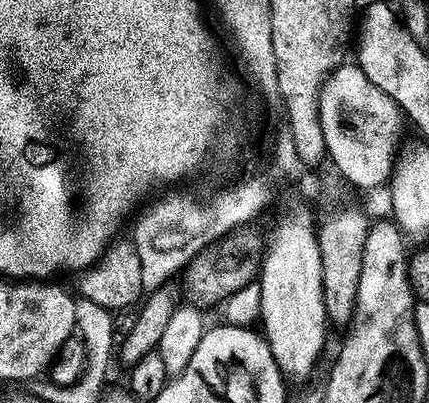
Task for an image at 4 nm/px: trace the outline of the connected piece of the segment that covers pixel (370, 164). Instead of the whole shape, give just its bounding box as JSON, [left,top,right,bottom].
[317,64,403,190]

